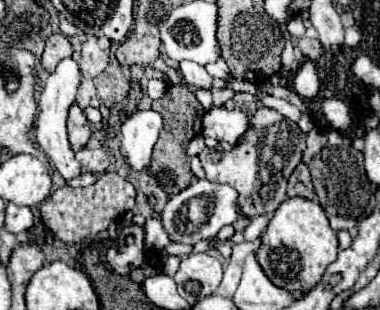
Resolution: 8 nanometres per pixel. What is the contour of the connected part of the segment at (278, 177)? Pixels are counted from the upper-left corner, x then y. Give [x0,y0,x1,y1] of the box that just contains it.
[200,106,306,218]

